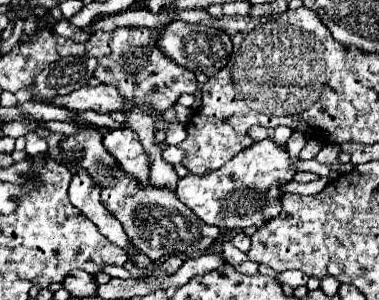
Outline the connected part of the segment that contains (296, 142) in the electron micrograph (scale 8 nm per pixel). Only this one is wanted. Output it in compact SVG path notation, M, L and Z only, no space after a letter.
M295 131L291 137L289 137L289 143L287 143L287 151L289 151L289 159L291 161L299 161L299 151L303 149L303 145L307 143L307 137L305 133L299 133Z

